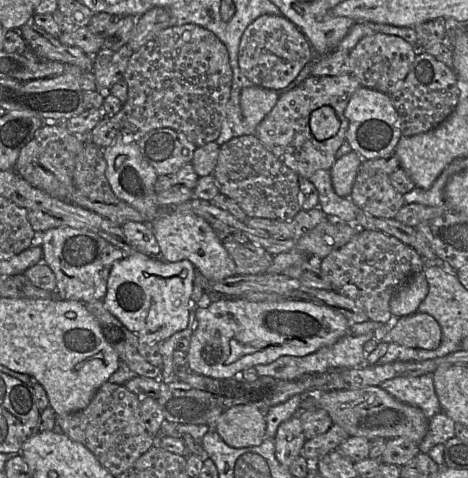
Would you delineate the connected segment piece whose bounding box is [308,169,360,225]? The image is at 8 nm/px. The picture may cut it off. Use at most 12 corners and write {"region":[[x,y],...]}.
{"region":[[329,170],[308,179],[319,207],[331,222],[353,223],[359,208],[338,196]]}

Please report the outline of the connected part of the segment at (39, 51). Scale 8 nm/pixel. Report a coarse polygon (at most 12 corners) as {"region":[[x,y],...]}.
{"region":[[32,22],[18,32],[35,56],[93,71],[93,56]]}

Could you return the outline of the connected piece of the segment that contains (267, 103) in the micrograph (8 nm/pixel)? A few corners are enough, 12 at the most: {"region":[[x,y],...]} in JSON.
{"region":[[244,88],[240,105],[256,129],[275,106],[277,90]]}

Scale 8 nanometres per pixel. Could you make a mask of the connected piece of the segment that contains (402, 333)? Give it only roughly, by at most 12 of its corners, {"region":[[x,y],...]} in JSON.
{"region":[[429,314],[398,318],[384,342],[434,350],[441,328]]}

